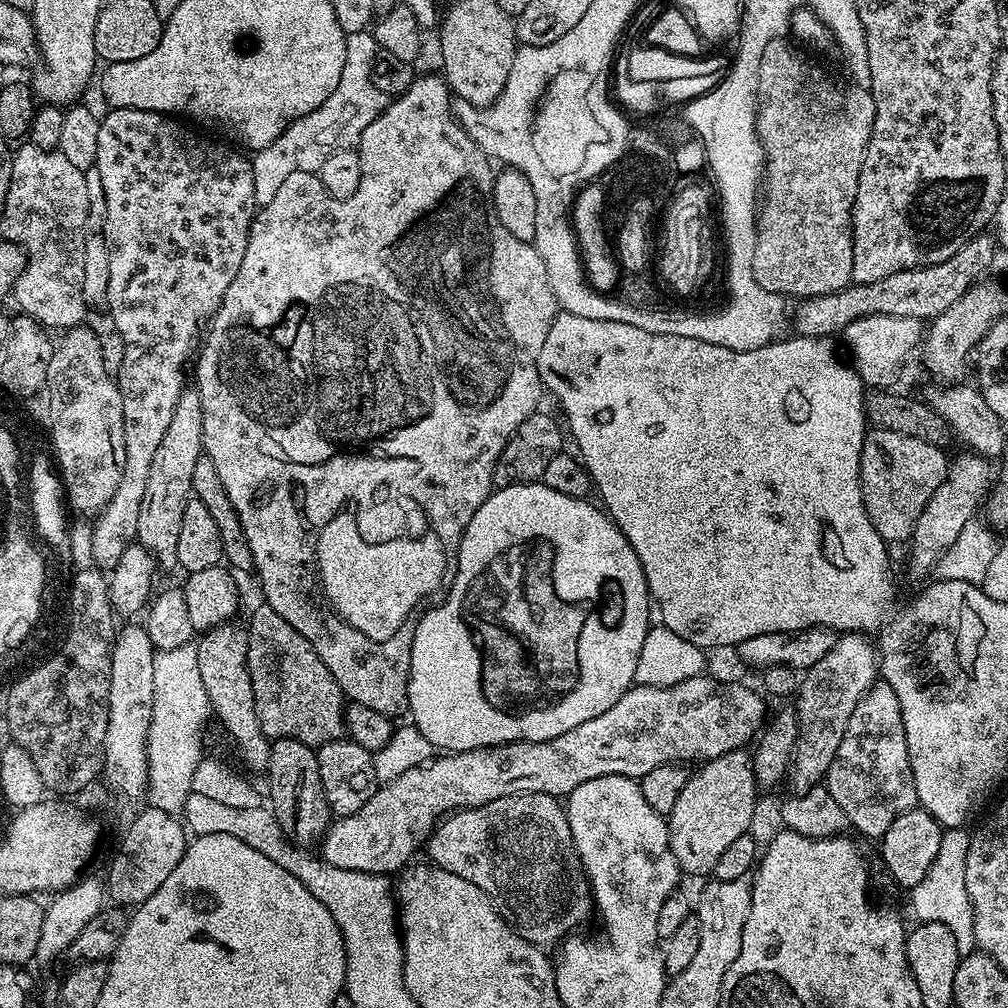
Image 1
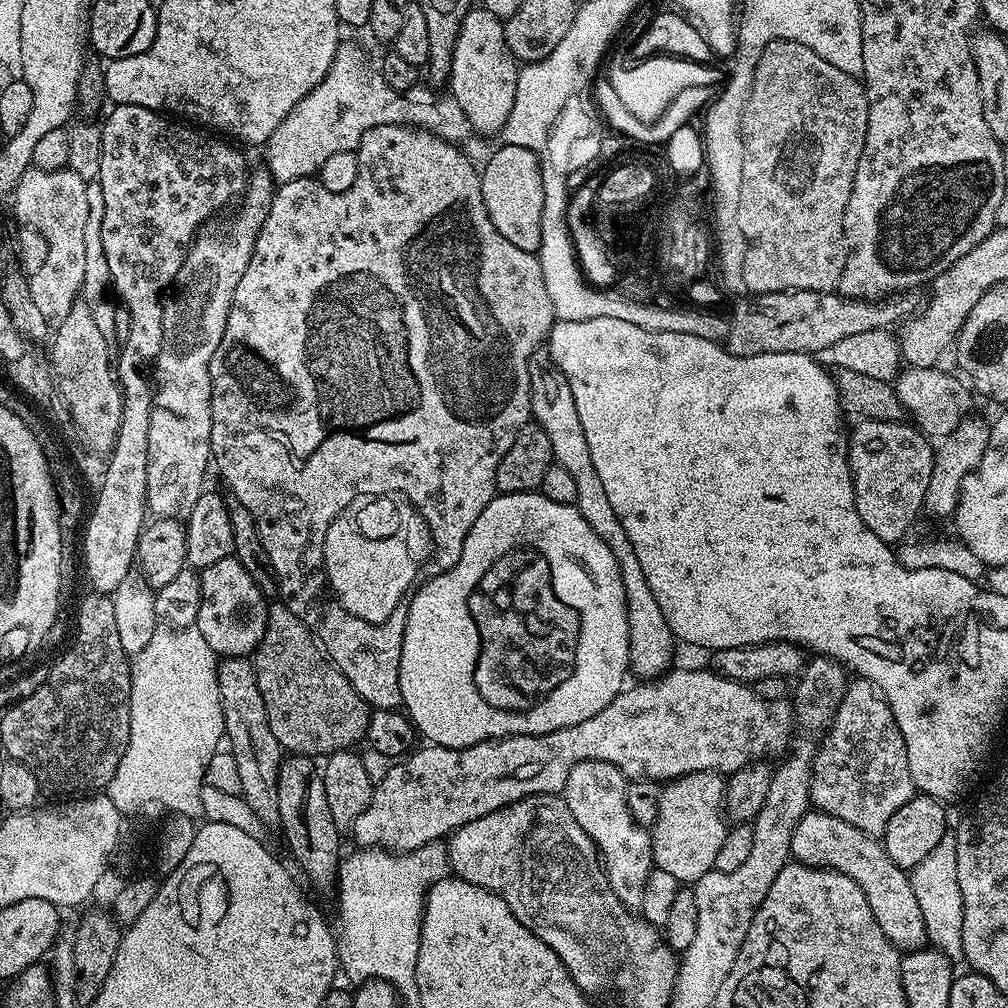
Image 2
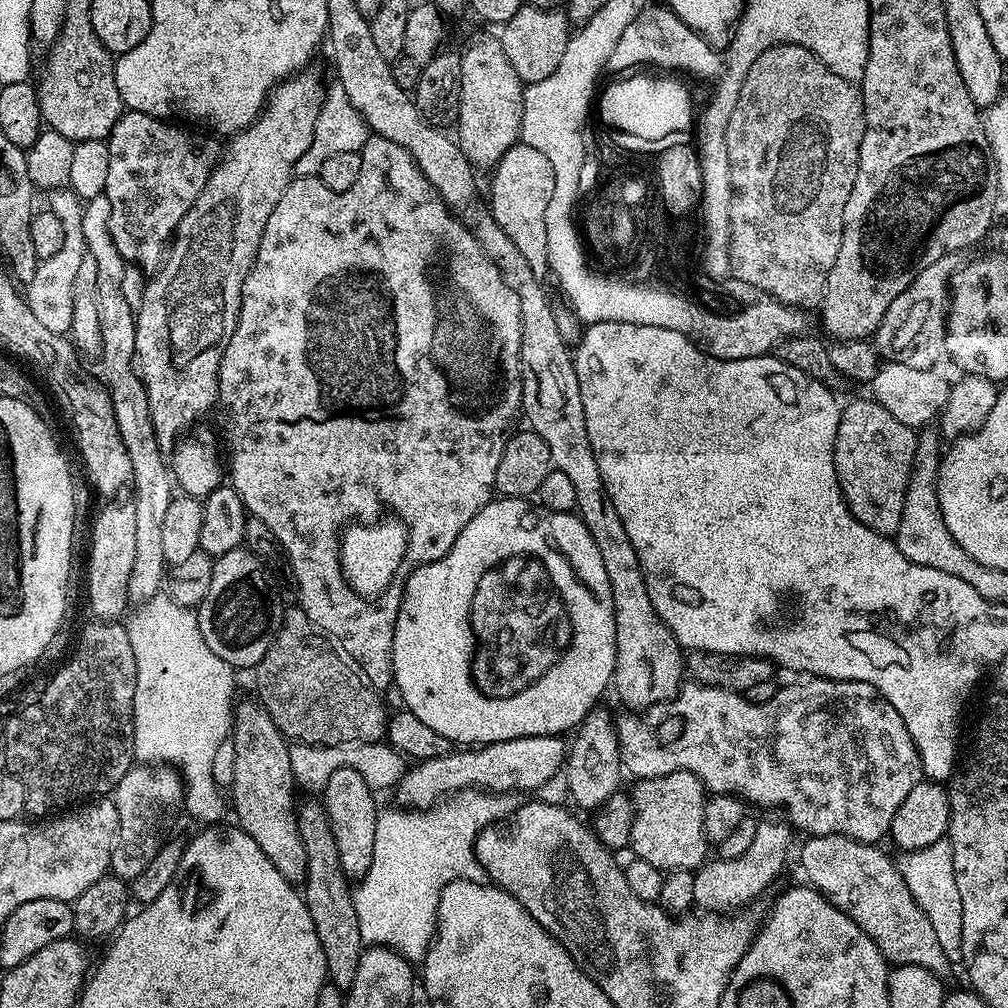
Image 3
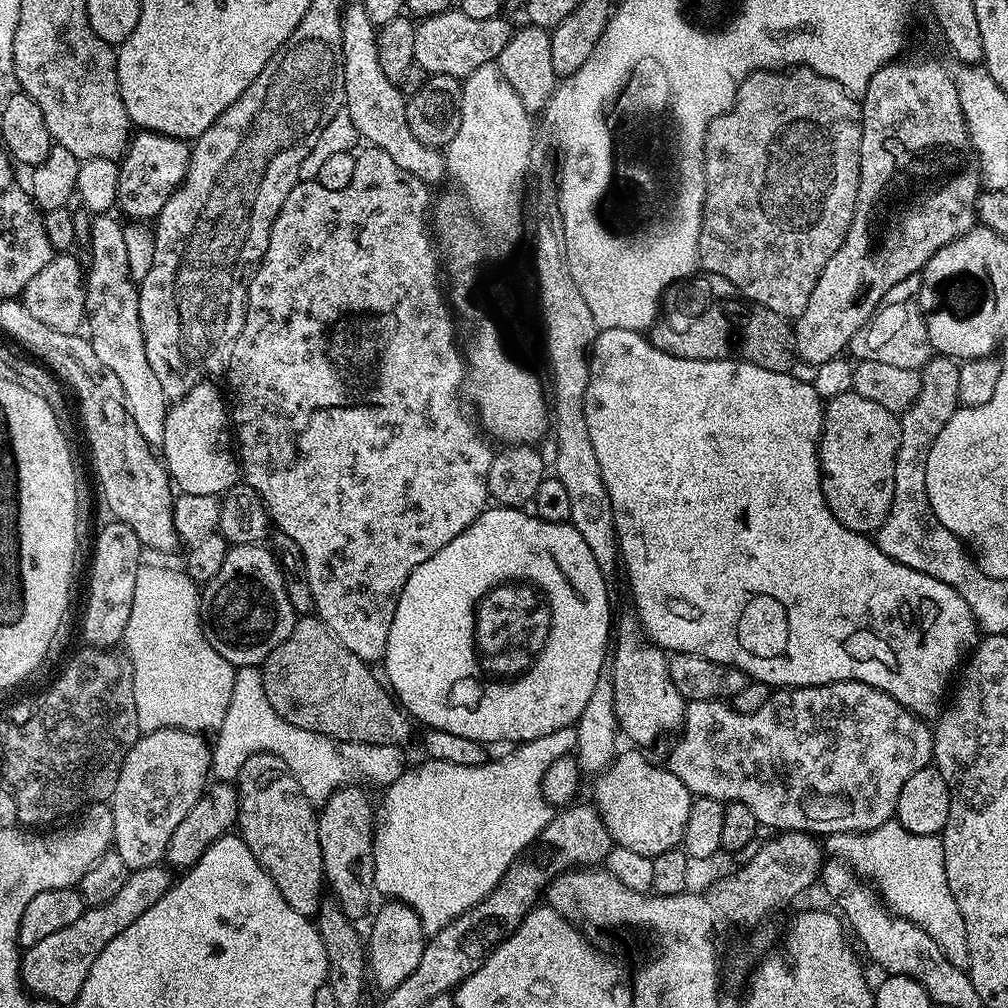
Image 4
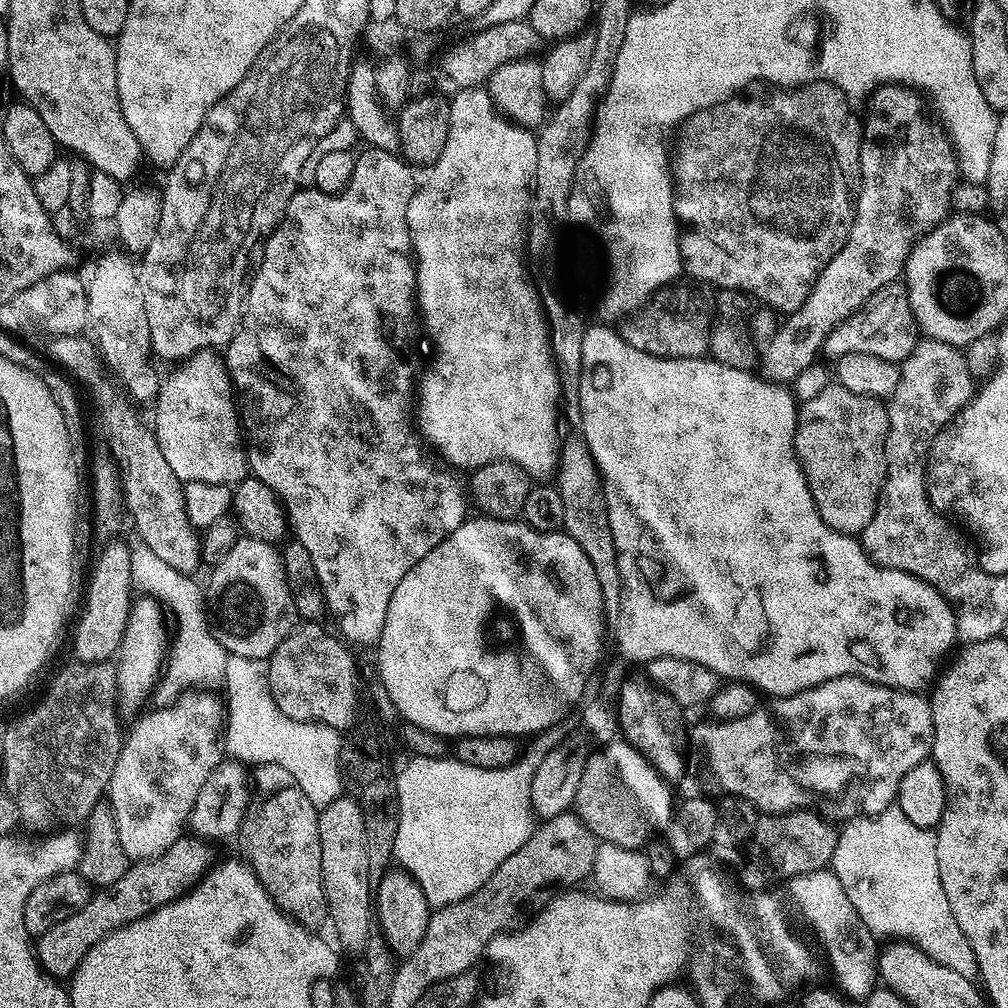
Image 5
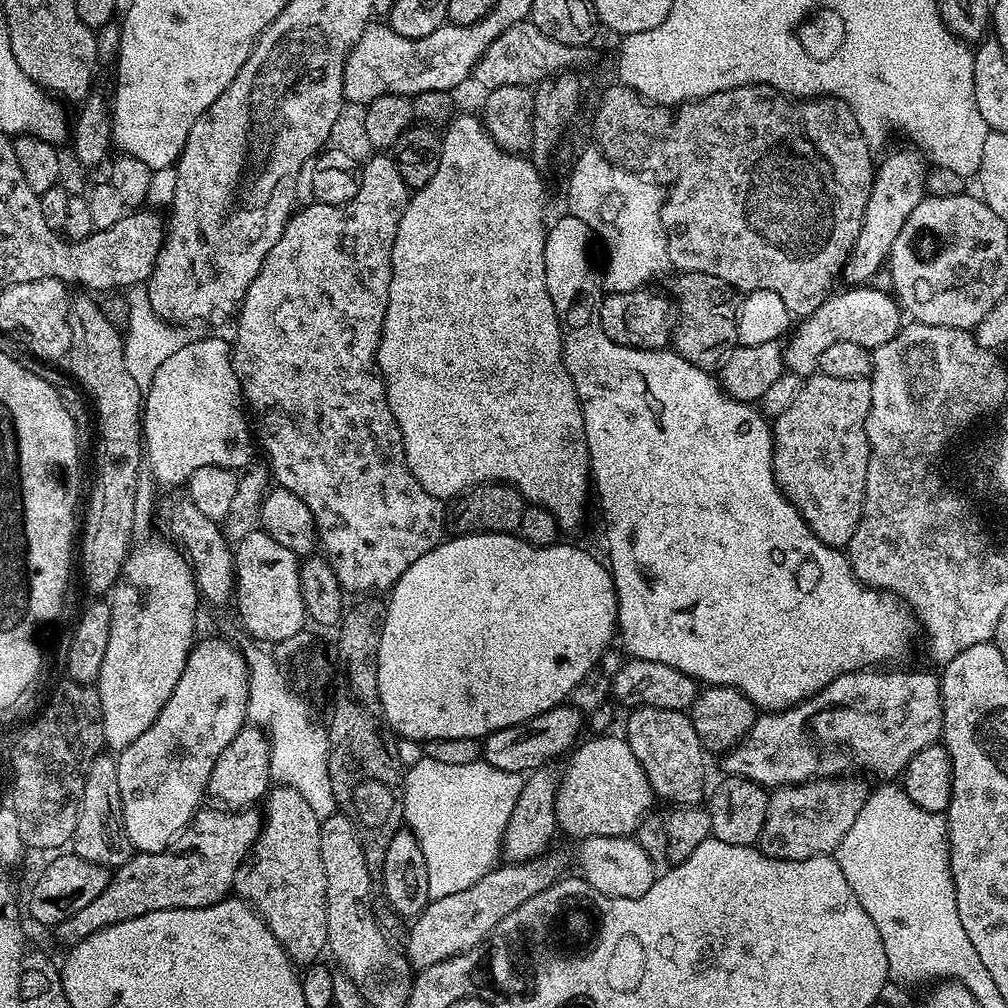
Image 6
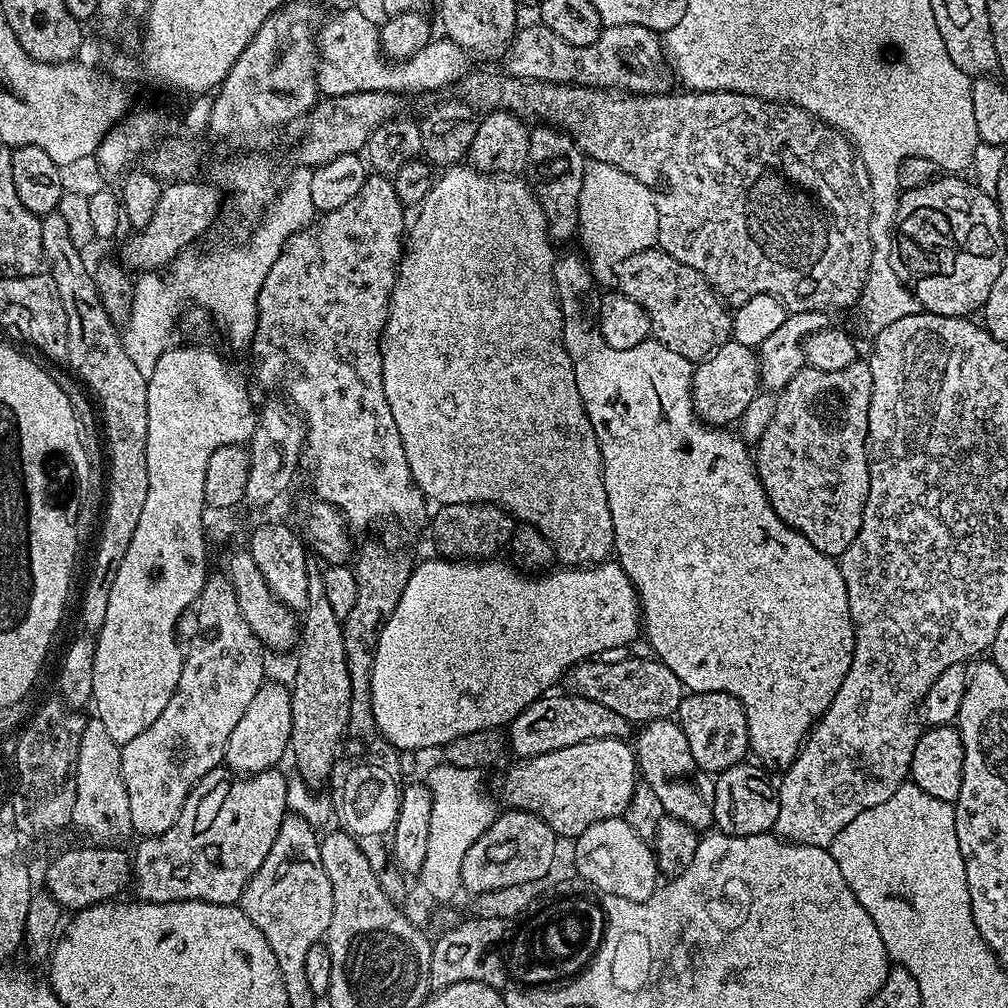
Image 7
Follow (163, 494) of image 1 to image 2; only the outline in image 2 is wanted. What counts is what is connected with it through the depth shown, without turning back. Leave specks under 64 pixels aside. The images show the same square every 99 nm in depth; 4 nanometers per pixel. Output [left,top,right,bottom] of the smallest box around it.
[146,171,274,518]

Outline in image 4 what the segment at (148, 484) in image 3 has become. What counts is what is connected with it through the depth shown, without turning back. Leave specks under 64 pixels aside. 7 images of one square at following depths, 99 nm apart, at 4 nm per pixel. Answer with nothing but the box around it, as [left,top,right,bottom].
[84,213,168,447]

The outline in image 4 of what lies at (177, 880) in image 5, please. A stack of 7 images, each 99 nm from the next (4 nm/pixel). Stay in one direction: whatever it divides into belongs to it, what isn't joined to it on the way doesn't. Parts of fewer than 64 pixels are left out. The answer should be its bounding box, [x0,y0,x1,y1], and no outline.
[20,864,174,1006]

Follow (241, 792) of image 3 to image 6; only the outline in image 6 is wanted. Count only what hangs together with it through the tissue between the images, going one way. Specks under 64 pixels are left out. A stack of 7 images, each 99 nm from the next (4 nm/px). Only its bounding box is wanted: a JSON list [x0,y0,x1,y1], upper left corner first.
[232,786,328,966]

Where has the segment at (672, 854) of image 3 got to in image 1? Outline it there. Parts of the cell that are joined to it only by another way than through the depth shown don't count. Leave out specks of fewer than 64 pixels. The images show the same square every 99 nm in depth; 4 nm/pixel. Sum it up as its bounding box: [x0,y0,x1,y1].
[667,751,758,876]

